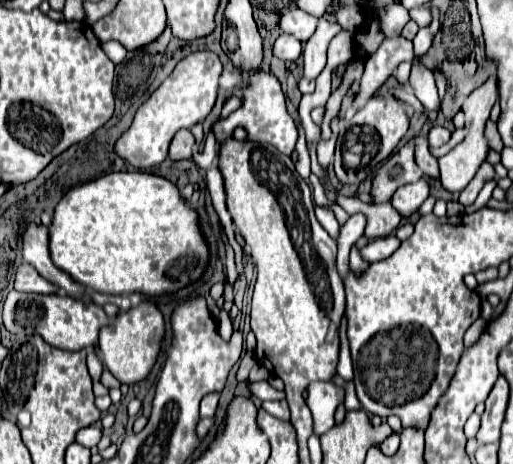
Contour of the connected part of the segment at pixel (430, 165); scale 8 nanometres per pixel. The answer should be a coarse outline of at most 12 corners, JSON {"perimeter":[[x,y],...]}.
{"perimeter":[[419,143],[415,149],[417,165],[427,177],[439,179],[437,159],[427,145]]}

